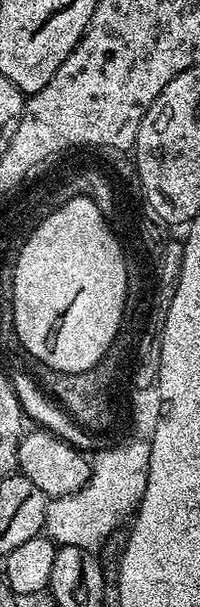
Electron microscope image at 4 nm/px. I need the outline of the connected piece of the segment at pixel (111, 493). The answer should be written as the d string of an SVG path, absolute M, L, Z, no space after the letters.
M133 445L124 449L111 446L103 449L97 456L100 457L91 461L92 473L82 490L48 501L44 532L55 540L57 545L69 544L99 549L99 544L106 543L108 535L140 507L150 466L150 453L145 452L144 445Z

